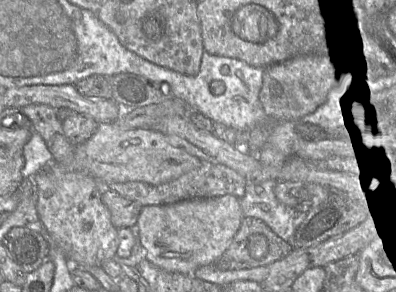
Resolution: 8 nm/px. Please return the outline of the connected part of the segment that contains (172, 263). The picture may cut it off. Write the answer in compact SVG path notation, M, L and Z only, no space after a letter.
M234 196L189 199L169 205L144 206L135 232L153 265L168 272L192 275L197 268L214 264L220 258L243 218L239 199Z

